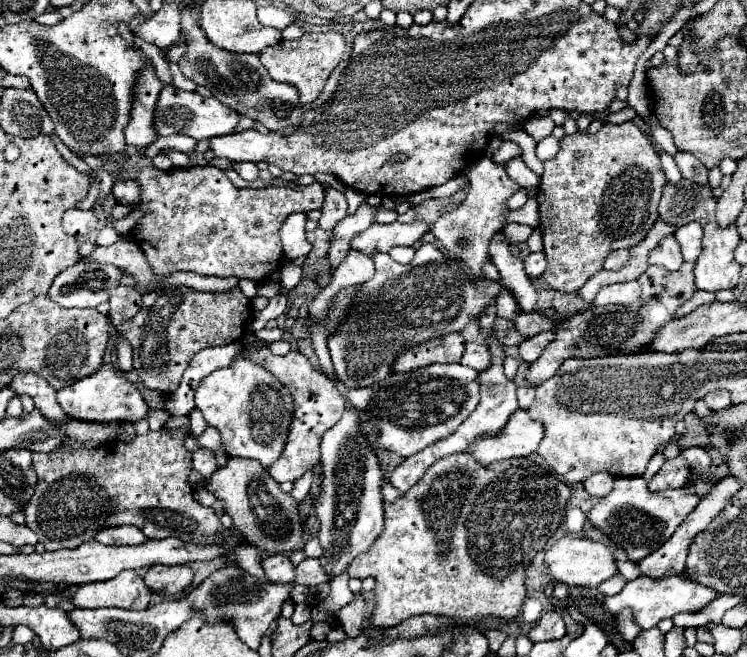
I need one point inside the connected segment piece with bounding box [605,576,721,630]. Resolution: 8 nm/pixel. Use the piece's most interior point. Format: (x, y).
(651, 602)

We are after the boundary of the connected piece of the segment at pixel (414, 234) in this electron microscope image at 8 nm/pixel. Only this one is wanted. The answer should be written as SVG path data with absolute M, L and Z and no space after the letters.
M423 222L371 224L351 240L351 248L371 258L375 252L389 252L395 246L413 246L425 232L429 232L429 228Z

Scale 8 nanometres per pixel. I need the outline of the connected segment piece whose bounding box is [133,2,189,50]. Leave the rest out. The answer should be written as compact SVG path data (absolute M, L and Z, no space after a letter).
M173 2L173 4L163 4L163 8L143 24L133 28L133 34L149 44L155 44L157 48L165 50L173 46L181 38L181 26L179 26L179 8L189 2Z

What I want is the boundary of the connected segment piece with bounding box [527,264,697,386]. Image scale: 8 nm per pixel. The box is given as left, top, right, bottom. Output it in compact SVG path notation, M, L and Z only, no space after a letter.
M683 264L677 272L667 272L661 266L649 266L637 280L643 282L641 298L635 304L629 306L591 306L589 310L581 310L573 316L569 316L563 324L557 326L557 338L545 348L541 358L529 366L527 380L537 386L559 370L559 366L567 358L593 358L593 356L607 356L615 354L619 350L635 350L645 346L649 340L653 340L653 334L671 322L675 318L675 310L687 302L695 294L695 282L693 282L693 266L695 264Z

